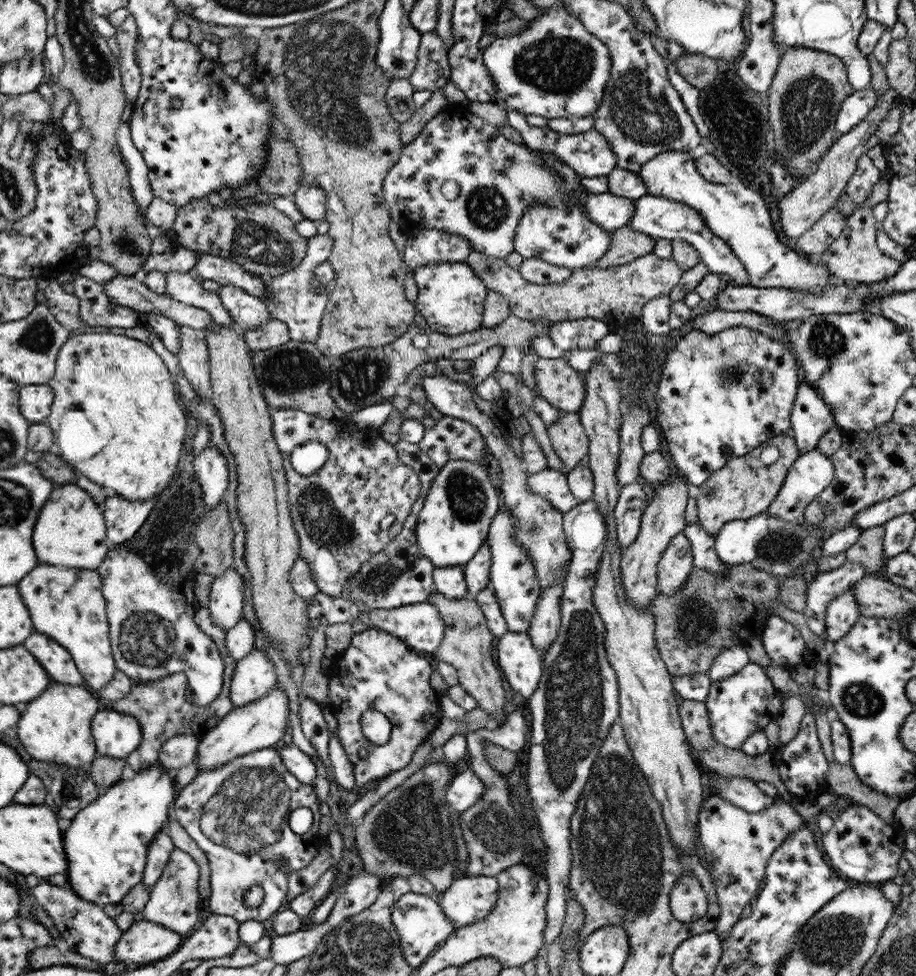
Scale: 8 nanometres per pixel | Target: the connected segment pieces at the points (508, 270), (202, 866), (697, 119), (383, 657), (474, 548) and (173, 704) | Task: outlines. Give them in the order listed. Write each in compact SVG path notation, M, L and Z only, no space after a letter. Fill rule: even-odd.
M475 250L464 260L464 263L468 263L472 267L472 271L484 282L488 290L498 292L507 297L511 314L520 317L522 320L550 320L550 322L556 322L590 317L605 322L607 325L618 322L617 324L621 326L640 319L642 307L644 307L646 302L658 297L658 295L670 294L670 291L680 281L683 273L682 268L672 258L660 258L654 253L645 254L628 264L616 267L600 268L588 266L575 269L570 277L562 283L539 285L528 282L524 277L520 276L518 269L510 267L504 259L488 256Z
M173 814L167 827L169 830L167 834L173 840L174 846L190 854L196 863L198 863L198 869L200 869L199 892L201 894L201 900L204 900L204 902L209 901L211 893L209 883L210 867L206 853L200 849L200 845L196 844L196 841L180 826L180 823Z
M672 63L668 66L669 82L682 98L688 114L692 117L700 136L706 137L709 134L709 128L706 126L702 115L699 112L699 90L690 85L678 72L676 66Z
M366 625L358 626L350 646L333 658L329 674L329 700L337 714L338 738L353 766L356 788L363 788L363 786L366 786L366 782L408 766L417 752L417 748L436 729L436 725L440 724L443 711L439 706L438 693L430 685L432 671L429 656L414 651L404 641L397 639L396 636ZM372 710L382 712L386 715L388 722L392 723L390 738L386 744L372 744L372 741L368 740L363 732L364 712ZM360 748L368 750L369 754L366 760L362 760L358 756Z
M449 461L432 481L432 487L424 498L425 502L414 528L417 545L420 553L430 560L435 568L463 568L476 555L482 544L487 542L490 524L500 509L499 494L488 477L485 465L478 465L476 462Z
M201 606L199 611L195 612L195 621L206 635L212 637L212 640L218 645L223 659L226 661L223 674L223 690L213 703L206 706L199 706L187 700L187 676L184 673L164 676L164 678L152 680L152 682L134 682L128 695L117 702L113 702L112 710L136 717L143 727L142 742L138 748L125 758L125 761L128 762L135 771L142 769L142 767L150 767L152 764L158 762L159 752L168 739L176 735L191 734L203 737L208 731L218 726L224 716L234 708L231 702L231 682L234 678L237 660L235 656L231 655L230 650L227 648L227 632L224 631L224 627L220 627L215 623L207 607Z

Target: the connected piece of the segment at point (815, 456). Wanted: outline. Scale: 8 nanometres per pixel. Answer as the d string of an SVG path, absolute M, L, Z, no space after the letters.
M817 449L799 455L786 475L786 480L784 480L778 495L765 513L768 516L776 516L780 520L794 522L794 524L802 523L804 509L832 483L834 474L833 461Z

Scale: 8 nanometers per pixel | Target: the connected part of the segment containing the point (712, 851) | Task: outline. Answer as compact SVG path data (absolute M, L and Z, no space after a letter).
M709 793L698 815L701 855L717 888L717 902L721 909L715 932L725 940L744 908L753 905L765 880L766 865L772 853L786 838L808 826L808 822L794 809L794 803L784 794L768 805L764 811L746 812L735 804Z

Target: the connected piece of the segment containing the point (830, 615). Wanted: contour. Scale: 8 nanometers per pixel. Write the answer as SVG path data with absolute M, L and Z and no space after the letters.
M850 589L833 598L826 610L826 639L835 643L848 634L860 616L860 607Z

